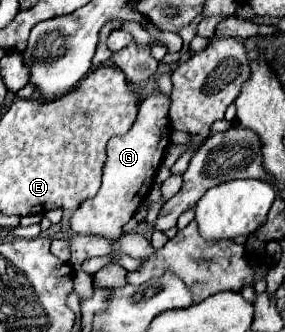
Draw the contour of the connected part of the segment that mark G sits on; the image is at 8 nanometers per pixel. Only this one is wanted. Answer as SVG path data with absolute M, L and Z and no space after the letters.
M155 95L145 97L139 105L137 119L133 127L119 137L111 137L107 145L107 161L103 167L103 185L99 193L91 199L85 199L79 209L71 217L71 229L79 235L97 235L105 237L109 241L117 241L123 235L123 225L131 219L137 205L145 199L145 195L139 195L143 187L151 187L153 175L161 165L161 157L165 153L165 147L169 145L171 125L169 125L169 97Z

